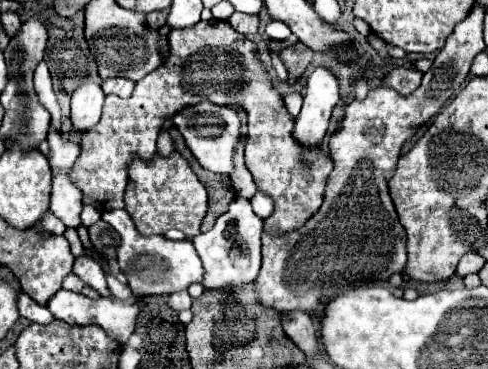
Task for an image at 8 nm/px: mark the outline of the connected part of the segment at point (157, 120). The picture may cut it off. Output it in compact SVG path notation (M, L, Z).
M210 20L210 22L198 22L196 26L184 28L184 30L172 30L168 34L170 52L162 68L150 72L146 78L142 78L134 94L128 100L120 100L118 96L106 96L104 110L100 122L82 134L82 154L78 156L76 164L72 166L70 180L74 186L84 194L82 202L92 204L96 210L106 212L114 208L124 208L124 188L128 182L128 162L130 158L138 156L142 160L150 160L156 154L156 136L162 128L162 124L172 118L178 110L182 110L188 104L196 104L200 100L210 100L220 106L232 106L238 104L246 110L247 114L247 140L246 140L246 166L254 176L254 182L260 192L266 192L274 198L274 214L264 220L264 228L272 230L278 228L280 232L290 232L302 226L322 204L322 194L326 186L326 178L332 168L332 160L320 150L320 148L304 148L292 138L292 126L294 120L290 118L282 96L272 86L272 80L268 72L264 70L262 62L258 60L256 46L250 42L244 34L238 34L230 28L228 22Z

